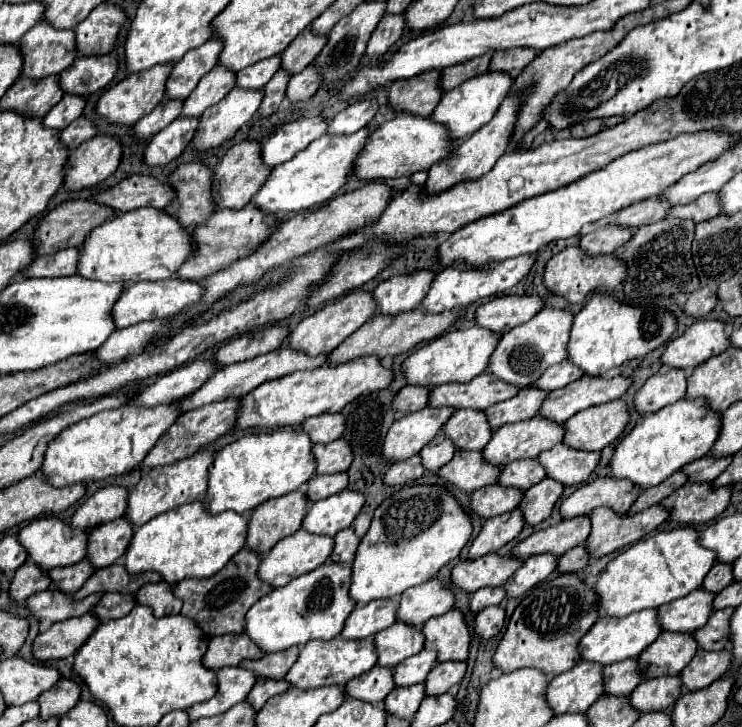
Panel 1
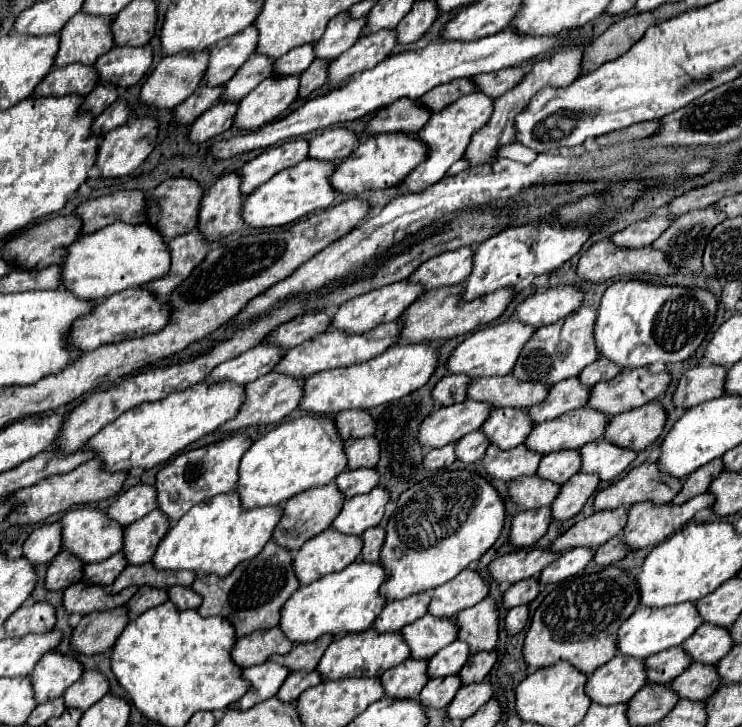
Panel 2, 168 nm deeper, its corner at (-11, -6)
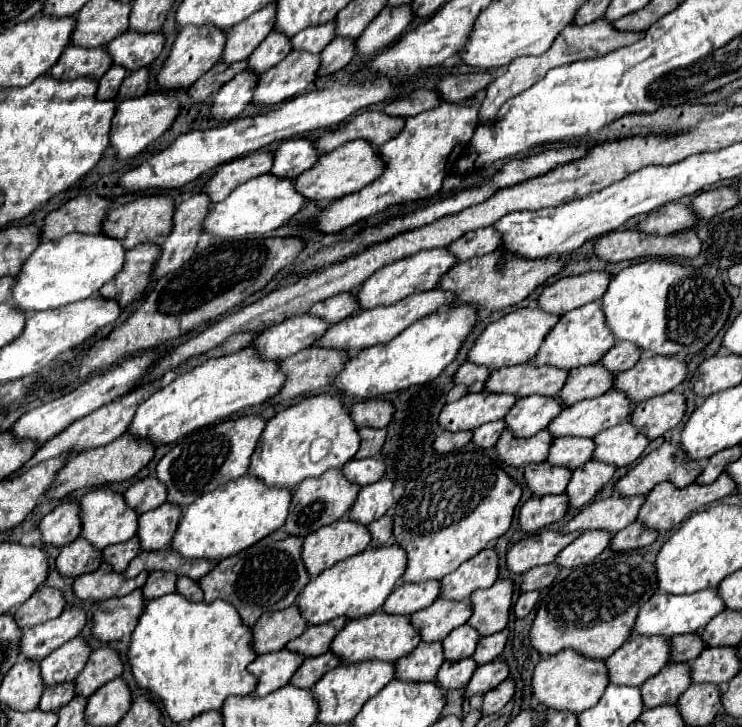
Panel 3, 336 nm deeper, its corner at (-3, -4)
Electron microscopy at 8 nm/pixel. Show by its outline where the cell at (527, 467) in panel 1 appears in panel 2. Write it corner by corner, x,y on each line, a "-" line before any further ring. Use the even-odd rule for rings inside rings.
560,450
560,452
550,452
542,458
538,476
564,484
572,478
572,474
580,472
580,452
578,450

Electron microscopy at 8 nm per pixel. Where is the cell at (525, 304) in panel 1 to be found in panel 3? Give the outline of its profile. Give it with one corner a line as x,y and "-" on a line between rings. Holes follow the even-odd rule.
586,272
578,276
560,278
546,286
538,296
538,310
562,316
592,300
600,300
608,288
610,276
606,272

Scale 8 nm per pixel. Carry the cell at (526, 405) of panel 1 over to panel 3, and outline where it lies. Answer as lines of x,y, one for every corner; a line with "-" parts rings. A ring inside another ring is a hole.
600,364
578,366
568,372
568,378
562,390
556,394
556,400
562,406
572,406
586,398
596,398
612,388
612,372
604,370

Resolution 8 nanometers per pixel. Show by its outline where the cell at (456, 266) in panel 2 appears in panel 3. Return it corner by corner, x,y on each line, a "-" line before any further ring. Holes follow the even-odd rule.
492,228
474,230
474,232
464,234
456,242
452,242
448,246
448,252
456,258
456,262
466,262
470,258
478,258
496,250
496,242
500,242
500,238
492,234

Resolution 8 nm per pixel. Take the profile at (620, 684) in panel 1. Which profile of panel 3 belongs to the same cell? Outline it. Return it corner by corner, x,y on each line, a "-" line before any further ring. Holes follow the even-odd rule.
684,634
670,640
670,664
692,662
704,650
704,642
698,634

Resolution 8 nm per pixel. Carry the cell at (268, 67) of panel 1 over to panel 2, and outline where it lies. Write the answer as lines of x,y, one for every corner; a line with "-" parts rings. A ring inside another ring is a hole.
302,44
300,48
294,48
292,52
288,52
288,56
282,56
280,60
276,60
274,64
274,74
276,76
300,76
300,72
304,72
304,68
308,68
314,62
314,52
312,52
312,44

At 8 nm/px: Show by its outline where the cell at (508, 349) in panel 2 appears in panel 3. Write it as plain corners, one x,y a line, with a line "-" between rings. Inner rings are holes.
538,308
514,310
506,316
502,316
500,320
488,324
482,330
482,334
476,338
476,342
468,350
468,362
476,364
476,366
486,366
488,370
524,364
524,362
528,362
528,358
532,358
532,354
536,354
536,350
540,348
540,342
544,340
544,334
548,334
548,330
554,326
554,322
558,322
558,316
546,314

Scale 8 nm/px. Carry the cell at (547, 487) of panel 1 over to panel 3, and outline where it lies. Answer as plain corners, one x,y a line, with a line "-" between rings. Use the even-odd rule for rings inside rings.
594,460
576,468
566,486
568,508
574,510
574,508
582,508
584,504
588,504
594,498
594,494
612,478
614,472
616,472
614,466
594,462

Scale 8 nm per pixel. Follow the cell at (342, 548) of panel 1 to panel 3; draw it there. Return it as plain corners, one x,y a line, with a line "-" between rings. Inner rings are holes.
388,510
382,518
374,520
372,524
368,524
368,530
370,530
370,536
372,536
372,542
370,542
370,548
376,548
376,546
384,546
390,542
390,536
392,536
392,510

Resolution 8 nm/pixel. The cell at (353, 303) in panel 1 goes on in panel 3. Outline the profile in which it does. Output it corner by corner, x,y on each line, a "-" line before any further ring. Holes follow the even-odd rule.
446,248
422,250
414,256
408,256
408,258
394,262
394,264
388,264
382,270
378,270
376,274
372,274
360,286
360,290
358,290
360,310
370,310
370,308
376,308
376,306
390,306
394,302
400,302
402,298
408,298
414,292
432,290
436,286
436,282
440,280
440,276
446,274
448,268
452,268
452,264
456,264
456,260
452,260
452,254
448,254

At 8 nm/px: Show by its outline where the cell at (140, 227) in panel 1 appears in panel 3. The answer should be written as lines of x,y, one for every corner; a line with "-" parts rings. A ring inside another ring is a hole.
66,234
58,240
42,240
40,246
32,252
32,256
22,266
16,286
12,288
12,302
24,312
38,312
38,310
52,310
72,302
80,302
98,294
98,290
114,280
114,276
122,270
126,258
126,250
118,238
106,234

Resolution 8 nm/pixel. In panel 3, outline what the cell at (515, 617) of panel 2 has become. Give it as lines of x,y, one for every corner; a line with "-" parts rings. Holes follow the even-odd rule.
524,592
524,594
520,594
520,598
516,600
514,610
512,610
514,616
516,616
516,618
524,618
524,616
534,608
538,596
540,596
540,592

